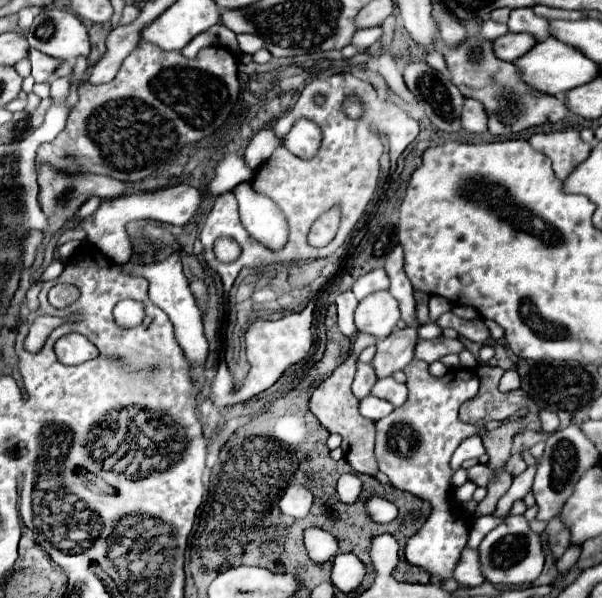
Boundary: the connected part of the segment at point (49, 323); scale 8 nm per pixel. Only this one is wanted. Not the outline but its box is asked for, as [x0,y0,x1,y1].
[23,315,76,353]

